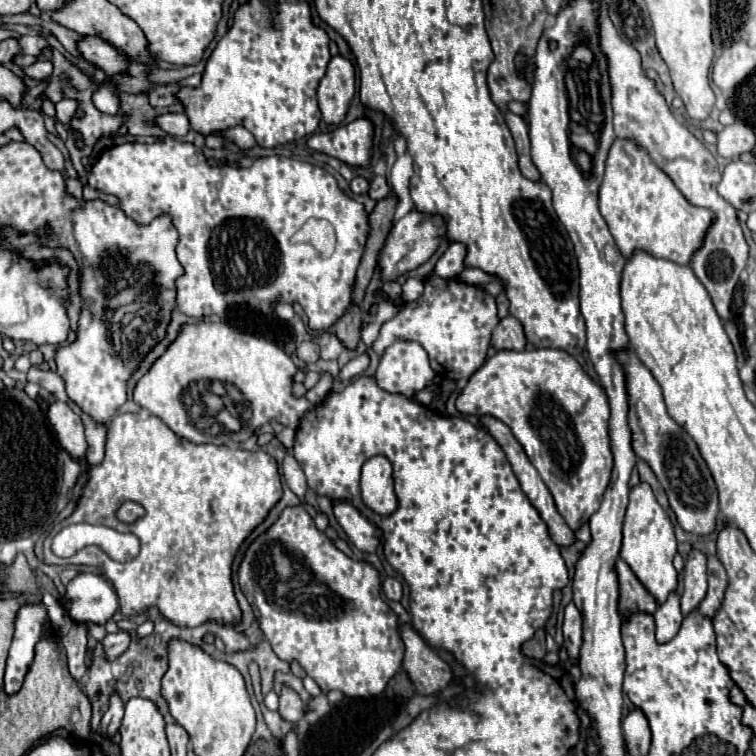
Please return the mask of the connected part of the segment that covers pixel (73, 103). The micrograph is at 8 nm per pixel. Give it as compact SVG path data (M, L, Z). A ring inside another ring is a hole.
M65 98L65 100L57 102L55 108L57 108L57 120L69 130L69 122L71 122L71 118L75 116L75 112L77 112L77 108L79 108L79 100L75 100L75 98Z

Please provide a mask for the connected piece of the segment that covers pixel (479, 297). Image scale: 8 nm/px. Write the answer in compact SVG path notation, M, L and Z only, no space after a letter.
M433 272L421 282L425 286L423 296L411 304L411 308L403 308L393 320L383 324L381 334L373 344L373 352L383 356L395 340L419 342L427 350L431 368L437 376L447 376L457 382L467 380L483 366L491 346L493 328L499 324L495 298L479 284L467 284L459 278L439 278Z

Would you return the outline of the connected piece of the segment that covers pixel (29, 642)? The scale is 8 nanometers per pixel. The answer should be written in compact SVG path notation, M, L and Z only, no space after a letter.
M27 604L21 606L21 610L17 612L13 644L9 648L7 668L5 668L7 694L15 694L21 688L27 668L33 662L33 648L37 640L41 640L43 634L41 626L45 620L47 620L47 610L43 604Z

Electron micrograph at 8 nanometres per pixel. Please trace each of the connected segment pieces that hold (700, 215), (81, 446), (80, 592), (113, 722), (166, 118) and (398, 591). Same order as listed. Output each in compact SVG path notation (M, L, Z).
M615 138L611 144L599 188L599 210L625 258L633 248L643 248L657 258L679 264L689 264L713 220L713 214L707 208L691 206L685 200L673 180L633 138Z
M55 400L49 406L47 412L49 422L53 424L57 438L61 442L61 446L77 460L81 460L85 456L87 450L87 440L85 440L85 426L81 416L67 404L61 400Z
M81 572L67 584L67 614L77 622L105 624L117 606L117 594L101 574Z
M113 690L111 698L109 698L109 707L101 720L101 732L109 734L109 736L115 736L115 732L117 732L117 728L121 724L121 718L123 718L123 700Z
M167 112L167 114L159 114L153 124L157 128L161 128L163 132L167 132L169 136L185 136L189 130L189 118L183 112Z
M385 578L385 580L383 580L383 592L385 592L385 596L387 596L389 600L401 600L401 596L403 596L403 586L401 586L401 582L395 580L395 578Z

